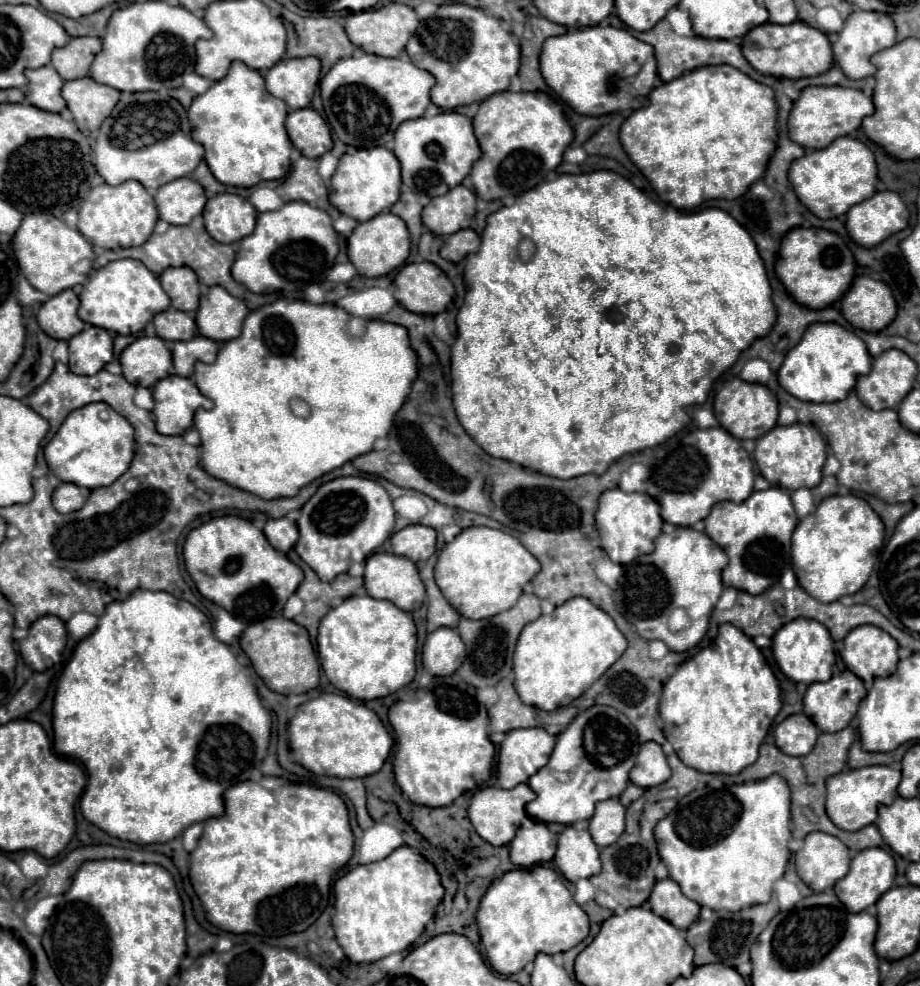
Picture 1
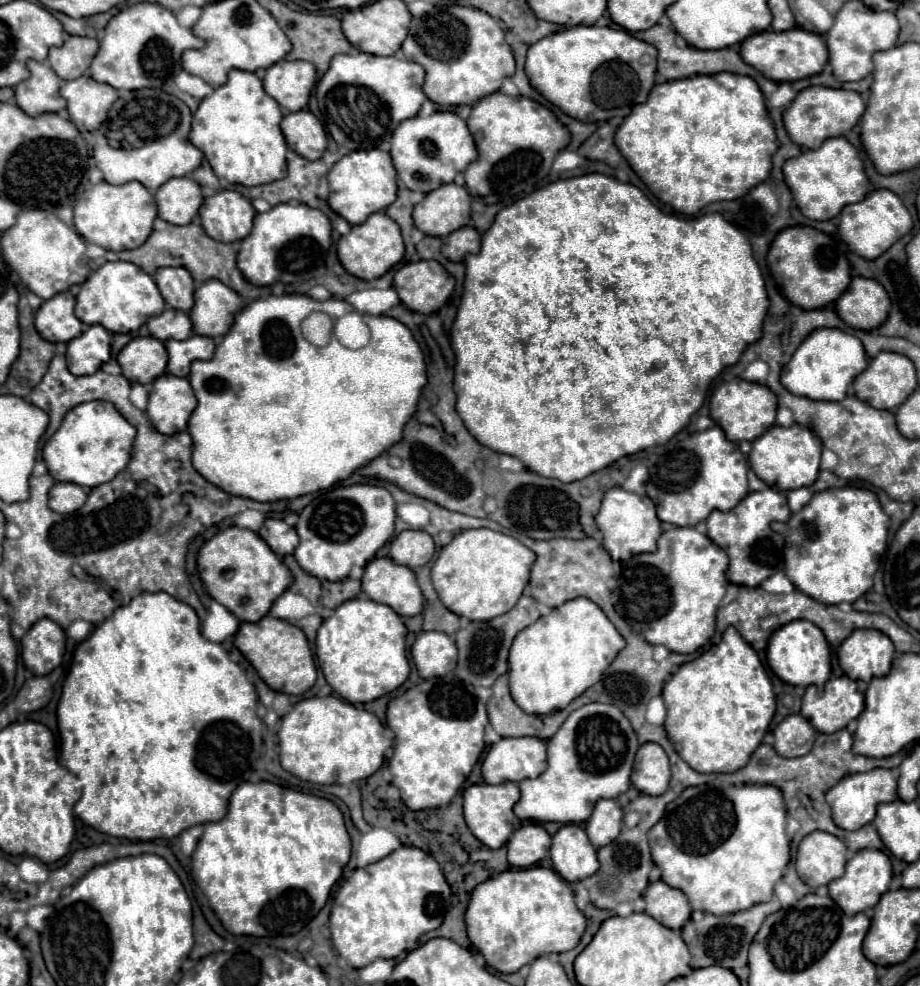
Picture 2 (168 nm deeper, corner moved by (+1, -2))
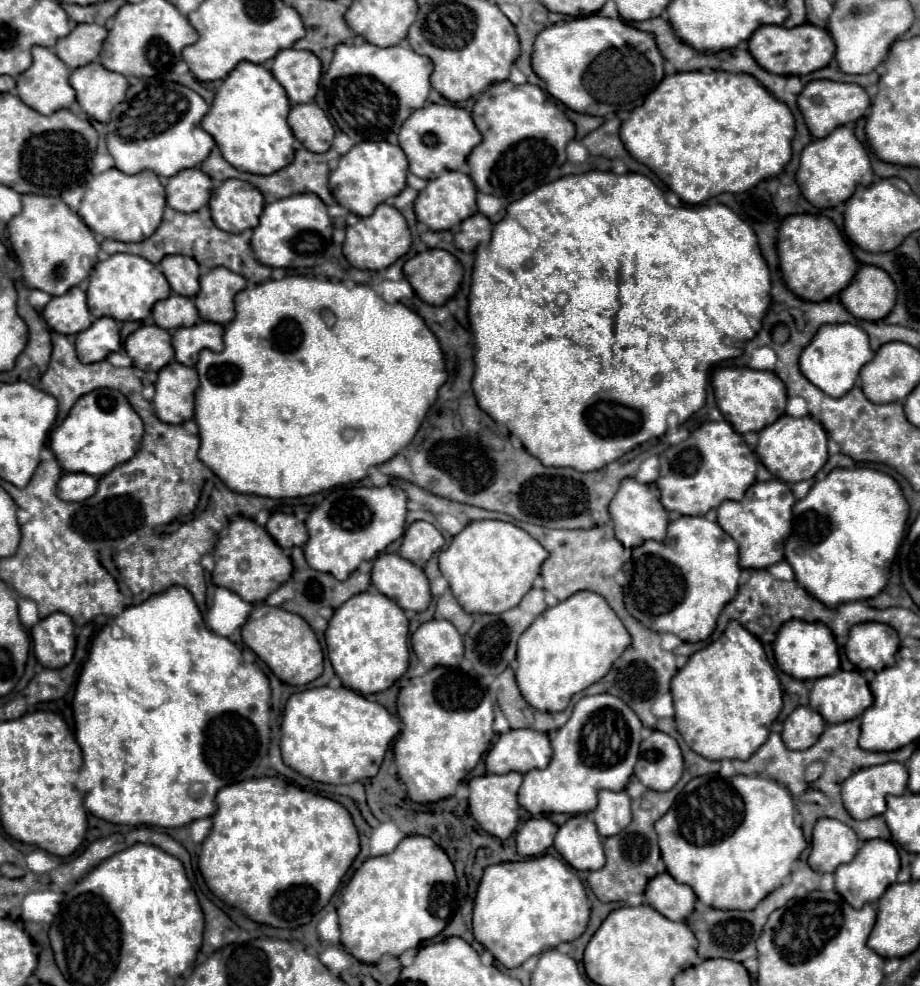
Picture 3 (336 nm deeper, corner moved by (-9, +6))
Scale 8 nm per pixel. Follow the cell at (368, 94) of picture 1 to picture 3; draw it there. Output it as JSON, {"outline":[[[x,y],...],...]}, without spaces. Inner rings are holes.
{"outline":[[[372,43],[336,45],[334,59],[322,77],[322,85],[330,93],[330,115],[336,125],[350,139],[360,143],[366,141],[366,137],[384,139],[388,133],[398,133],[408,115],[426,105],[430,73],[430,57],[418,55],[410,47],[378,47]]]}

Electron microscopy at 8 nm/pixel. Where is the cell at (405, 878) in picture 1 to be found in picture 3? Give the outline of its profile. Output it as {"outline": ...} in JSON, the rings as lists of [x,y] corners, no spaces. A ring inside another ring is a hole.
{"outline":[[[404,837],[392,853],[364,861],[344,887],[338,907],[340,943],[362,963],[374,965],[384,955],[400,957],[448,925],[454,891],[456,875],[448,855],[430,837]]]}

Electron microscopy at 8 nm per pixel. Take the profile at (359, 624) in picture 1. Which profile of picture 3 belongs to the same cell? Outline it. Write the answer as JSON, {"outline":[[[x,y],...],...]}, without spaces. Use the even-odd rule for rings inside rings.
{"outline":[[[364,591],[334,611],[326,629],[326,645],[330,663],[344,687],[362,695],[380,693],[408,669],[408,619],[392,599]]]}

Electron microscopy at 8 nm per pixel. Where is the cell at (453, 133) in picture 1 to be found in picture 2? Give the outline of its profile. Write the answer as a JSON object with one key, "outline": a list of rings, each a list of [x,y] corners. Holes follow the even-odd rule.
{"outline":[[[436,111],[428,117],[412,117],[402,121],[392,135],[390,155],[400,181],[410,191],[420,193],[430,193],[444,183],[452,183],[456,173],[462,173],[472,161],[478,159],[466,121],[450,111]]]}

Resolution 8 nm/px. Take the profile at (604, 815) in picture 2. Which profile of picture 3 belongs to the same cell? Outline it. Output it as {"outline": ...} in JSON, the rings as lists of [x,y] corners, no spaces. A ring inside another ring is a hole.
{"outline":[[[600,791],[598,807],[592,811],[592,819],[602,837],[618,835],[630,823],[630,797],[626,791]]]}

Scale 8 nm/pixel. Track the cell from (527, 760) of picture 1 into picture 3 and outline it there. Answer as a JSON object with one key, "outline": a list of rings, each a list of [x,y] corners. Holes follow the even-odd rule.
{"outline":[[[510,729],[502,733],[486,755],[488,773],[528,773],[530,769],[546,769],[552,747],[546,733],[534,729]]]}

